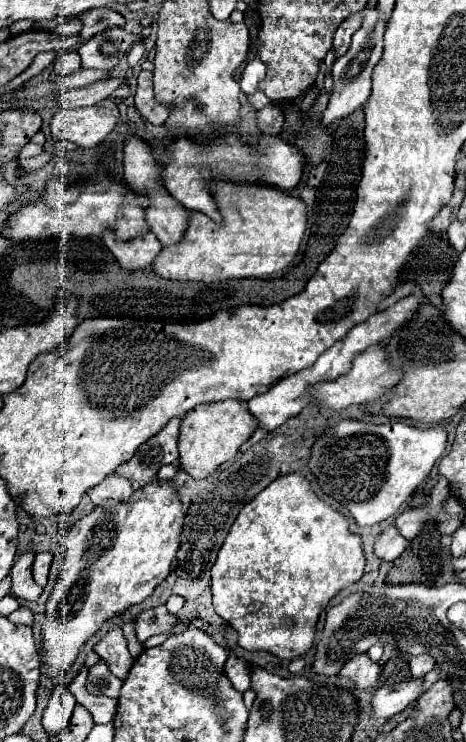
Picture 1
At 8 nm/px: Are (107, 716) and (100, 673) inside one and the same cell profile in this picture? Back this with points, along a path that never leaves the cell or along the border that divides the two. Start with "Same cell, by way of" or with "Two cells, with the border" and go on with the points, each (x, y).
Two cells, with the border (88, 669), (86, 689), (90, 692), (95, 692), (98, 695), (103, 695), (118, 701)

